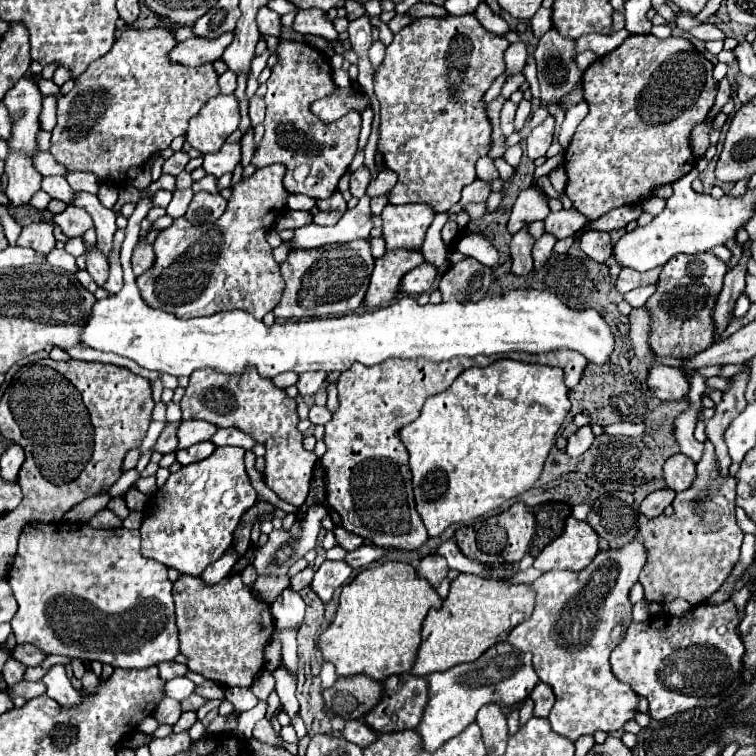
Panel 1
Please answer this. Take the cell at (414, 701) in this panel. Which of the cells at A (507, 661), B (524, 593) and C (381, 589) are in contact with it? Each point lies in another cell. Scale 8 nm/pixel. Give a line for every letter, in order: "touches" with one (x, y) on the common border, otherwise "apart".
A: touches (426, 704)
B: touches (416, 674)
C: touches (395, 673)

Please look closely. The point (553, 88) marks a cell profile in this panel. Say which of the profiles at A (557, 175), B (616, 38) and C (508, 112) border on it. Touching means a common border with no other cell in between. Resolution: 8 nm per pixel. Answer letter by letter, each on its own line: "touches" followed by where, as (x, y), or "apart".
A: apart
B: touches (574, 47)
C: apart

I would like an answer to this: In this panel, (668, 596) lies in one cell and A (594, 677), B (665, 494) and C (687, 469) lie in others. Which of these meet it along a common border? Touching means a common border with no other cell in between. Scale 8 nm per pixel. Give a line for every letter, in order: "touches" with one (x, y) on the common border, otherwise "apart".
A: touches (646, 555)
B: touches (652, 517)
C: touches (692, 480)

